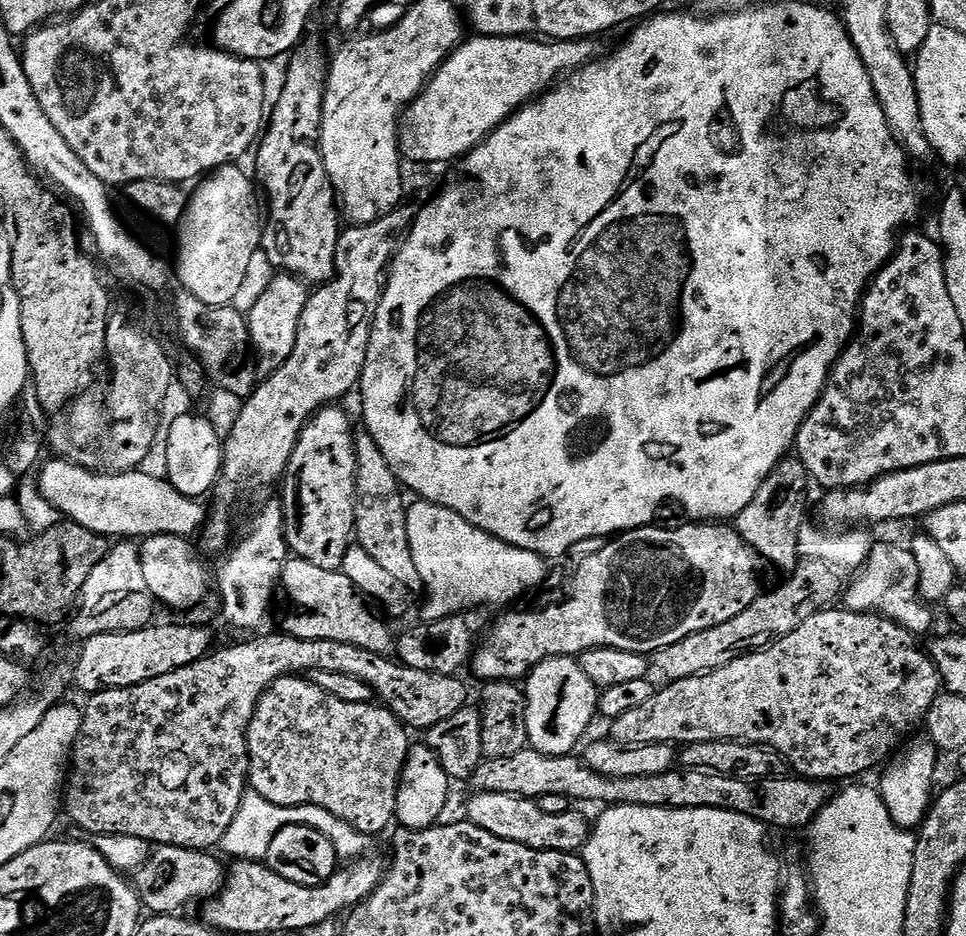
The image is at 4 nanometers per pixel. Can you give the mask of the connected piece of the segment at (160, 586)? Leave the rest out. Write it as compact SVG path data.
M158 534L157 536L143 537L139 545L140 557L142 558L142 574L146 578L146 586L150 586L153 601L165 604L168 608L177 608L184 612L187 608L196 608L208 596L208 568L196 557L192 549L193 541L183 536L174 534Z

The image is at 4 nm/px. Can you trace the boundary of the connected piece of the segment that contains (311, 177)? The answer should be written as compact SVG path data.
M305 35L287 61L289 62L288 73L284 76L280 97L277 98L273 108L271 105L270 119L255 149L254 157L256 156L257 173L255 172L255 175L263 191L264 188L268 191L268 208L266 204L266 219L262 224L262 256L265 256L281 273L298 276L309 285L319 286L336 279L342 216L338 211L336 190L326 174L326 166L320 153L320 123L324 109L324 86L328 82L330 56L329 53L324 53L323 42L312 35Z

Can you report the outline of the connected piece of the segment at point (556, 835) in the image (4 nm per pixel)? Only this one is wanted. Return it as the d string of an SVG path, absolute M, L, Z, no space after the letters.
M514 794L473 795L468 804L467 819L474 826L494 834L494 838L502 838L506 842L518 842L534 850L547 852L579 853L590 835L590 820L580 812L569 810L562 814L546 814L535 800L527 800Z

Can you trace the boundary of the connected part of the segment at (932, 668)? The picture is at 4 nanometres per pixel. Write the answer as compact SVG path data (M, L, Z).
M833 606L806 618L806 622L802 622L802 626L798 626L798 630L794 630L782 639L774 641L770 647L764 648L761 652L750 652L746 656L739 656L734 662L719 668L717 672L707 672L705 676L682 678L665 683L663 685L665 688L661 687L656 695L650 698L650 702L644 703L638 710L629 710L627 714L622 714L622 718L611 721L612 733L610 733L610 736L619 745L625 744L635 748L639 744L687 746L689 744L701 744L702 742L718 742L719 740L759 744L771 748L773 752L784 757L789 769L797 777L825 782L837 782L836 780L848 782L853 778L863 777L860 775L863 772L870 771L871 768L878 767L877 769L879 769L905 743L904 735L919 720L921 723L927 717L930 706L936 701L936 697L941 695L940 672L936 669L936 664L932 661L931 655L925 649L923 652L916 644L919 644L917 637L906 631L905 628L900 627L899 624L895 624L893 620L888 620L884 616L877 616L874 612L850 612Z

